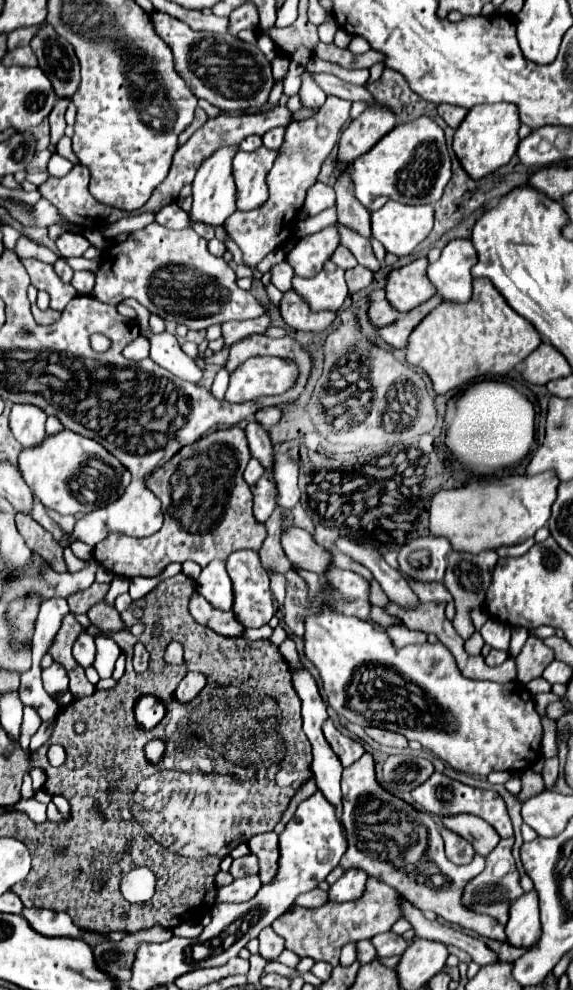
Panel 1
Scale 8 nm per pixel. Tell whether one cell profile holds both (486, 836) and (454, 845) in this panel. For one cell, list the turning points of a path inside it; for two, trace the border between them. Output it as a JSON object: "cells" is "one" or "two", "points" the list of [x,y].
{"cells":"two","points":[[441,827],[451,829],[451,832],[455,832],[455,834],[467,840],[473,846],[476,855]]}

